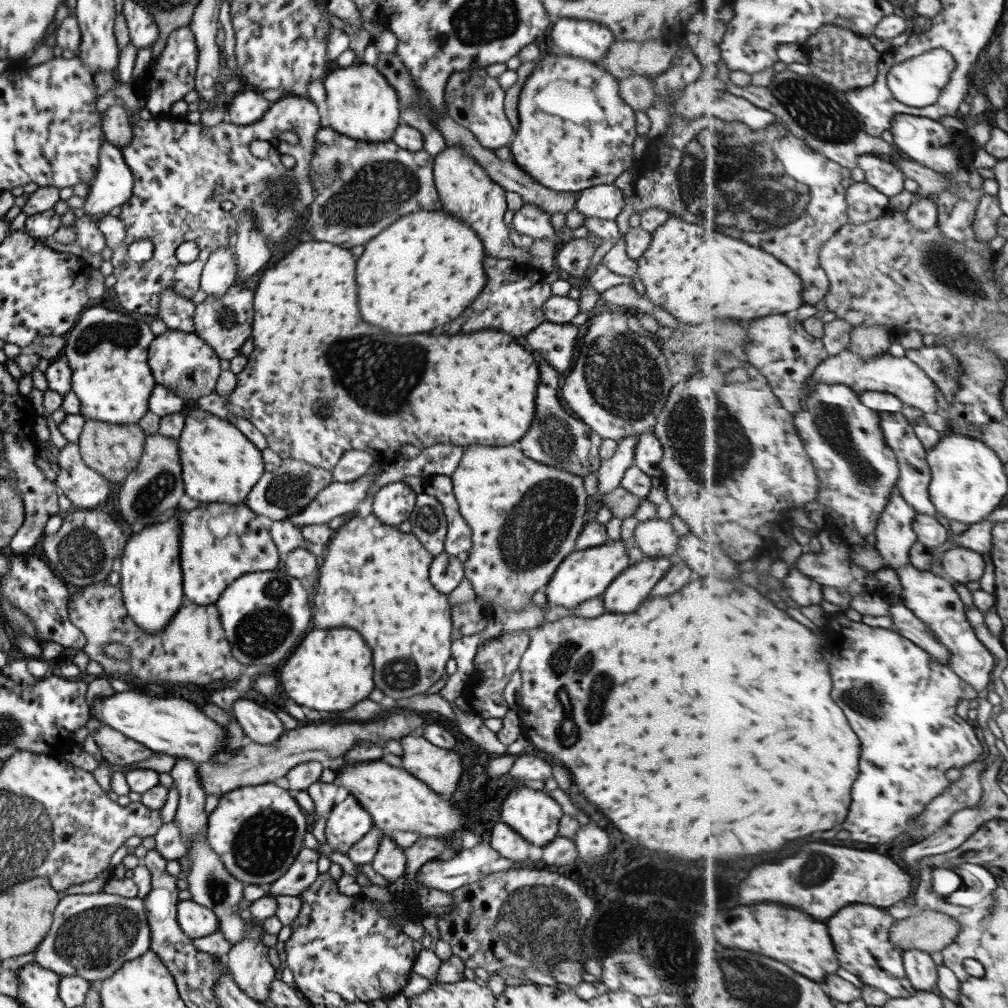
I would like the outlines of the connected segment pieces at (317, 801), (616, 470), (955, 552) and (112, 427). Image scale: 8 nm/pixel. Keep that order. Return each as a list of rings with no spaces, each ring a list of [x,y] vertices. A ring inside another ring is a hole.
[[[317,779],[312,785],[309,785],[305,790],[310,796],[313,802],[313,828],[312,834],[320,845],[326,849],[325,842],[323,842],[323,832],[325,829],[325,824],[328,820],[328,814],[331,812],[331,808],[337,801],[337,789],[335,784],[321,782]]]
[[[632,434],[631,436],[626,436],[621,438],[621,442],[615,447],[614,453],[607,459],[600,462],[600,469],[597,471],[597,490],[599,494],[607,494],[611,492],[614,488],[620,486],[621,477],[629,466],[634,465],[633,463],[633,451],[636,443],[637,434]]]
[[[960,546],[943,554],[942,565],[949,579],[961,584],[980,581],[986,571],[986,560],[980,552]]]
[[[84,419],[76,445],[85,466],[111,483],[121,483],[135,469],[144,443],[143,431],[138,424],[111,424]]]

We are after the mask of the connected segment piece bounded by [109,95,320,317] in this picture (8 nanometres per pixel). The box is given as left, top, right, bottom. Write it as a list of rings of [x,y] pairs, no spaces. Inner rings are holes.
[[[283,96],[279,98],[274,103],[269,105],[267,112],[255,124],[249,124],[249,126],[237,126],[235,124],[230,124],[226,120],[222,120],[219,124],[215,124],[215,126],[211,126],[211,128],[205,128],[203,124],[190,124],[182,117],[172,116],[172,115],[160,115],[154,116],[149,120],[136,119],[134,120],[134,124],[130,124],[131,126],[131,140],[129,144],[126,144],[124,147],[119,148],[122,154],[122,159],[124,163],[127,165],[127,168],[131,171],[131,176],[133,177],[133,186],[131,189],[131,196],[120,206],[120,212],[116,216],[121,222],[122,226],[125,227],[125,236],[123,240],[120,242],[119,246],[112,248],[112,253],[110,257],[110,263],[112,264],[112,274],[109,283],[113,287],[113,292],[115,292],[115,296],[117,296],[117,302],[119,302],[119,306],[123,308],[123,310],[128,311],[132,315],[141,316],[152,315],[157,316],[158,314],[158,304],[160,299],[160,294],[162,288],[166,288],[170,286],[179,296],[186,296],[186,298],[191,298],[198,289],[199,277],[202,271],[202,266],[205,264],[207,260],[208,254],[215,252],[218,248],[229,248],[232,250],[232,243],[234,242],[234,237],[236,236],[236,224],[239,222],[240,216],[242,216],[242,212],[248,212],[254,218],[254,225],[258,230],[258,233],[264,238],[264,241],[267,244],[273,244],[273,242],[280,242],[286,240],[289,232],[293,230],[293,226],[297,224],[297,220],[305,214],[305,210],[308,210],[308,206],[314,201],[314,196],[316,195],[309,175],[310,175],[310,160],[312,160],[312,152],[314,152],[314,144],[316,132],[320,128],[319,115],[317,115],[317,109],[315,107],[315,103],[310,101],[310,99],[306,96]],[[285,130],[291,130],[297,135],[298,142],[293,145],[289,145],[285,141],[281,141],[279,139],[279,134],[281,132],[285,132]],[[252,140],[265,140],[271,144],[272,148],[269,150],[268,155],[265,159],[260,160],[255,156],[249,153],[249,143]],[[283,154],[287,154],[287,156],[291,156],[293,160],[295,160],[294,166],[292,168],[285,168],[285,166],[281,165],[281,156]],[[136,240],[149,240],[149,242],[153,243],[153,254],[151,255],[151,260],[147,260],[147,262],[129,262],[129,260],[125,260],[125,252],[127,252],[127,247],[129,244],[133,244]],[[183,241],[193,241],[197,248],[199,249],[199,254],[197,254],[197,258],[193,260],[193,262],[188,262],[187,264],[181,264],[175,258],[175,249],[181,242]]]

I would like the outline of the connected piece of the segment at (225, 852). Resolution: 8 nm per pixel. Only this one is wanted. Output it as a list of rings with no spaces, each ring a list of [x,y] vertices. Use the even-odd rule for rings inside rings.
[[[273,782],[239,787],[220,795],[215,808],[206,816],[205,832],[211,851],[221,859],[229,875],[246,885],[261,885],[273,883],[285,874],[303,847],[307,824],[293,793],[283,783]]]

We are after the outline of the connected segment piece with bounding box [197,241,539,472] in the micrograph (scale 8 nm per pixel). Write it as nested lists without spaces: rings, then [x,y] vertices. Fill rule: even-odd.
[[[303,242],[293,248],[285,258],[281,258],[273,268],[265,270],[261,280],[255,286],[253,294],[253,351],[246,357],[247,364],[236,375],[236,385],[227,397],[217,396],[215,392],[197,400],[199,409],[210,412],[224,419],[226,416],[242,416],[263,434],[266,447],[276,452],[282,459],[292,459],[309,464],[325,471],[331,471],[345,451],[365,451],[372,456],[377,465],[388,464],[398,457],[399,448],[412,445],[418,449],[433,446],[433,444],[485,444],[485,446],[507,446],[519,440],[533,420],[533,398],[539,382],[537,360],[529,350],[524,349],[510,334],[497,330],[481,330],[457,336],[445,334],[413,334],[413,336],[395,336],[379,330],[377,326],[365,324],[357,312],[357,284],[355,284],[355,258],[345,248],[337,248],[333,244],[319,242]]]

